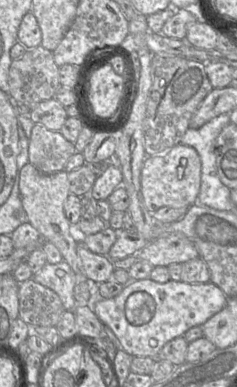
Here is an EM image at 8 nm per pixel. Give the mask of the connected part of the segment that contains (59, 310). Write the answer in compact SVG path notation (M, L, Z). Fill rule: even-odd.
M32 278L19 283L19 318L30 327L56 327L66 311L60 297Z

